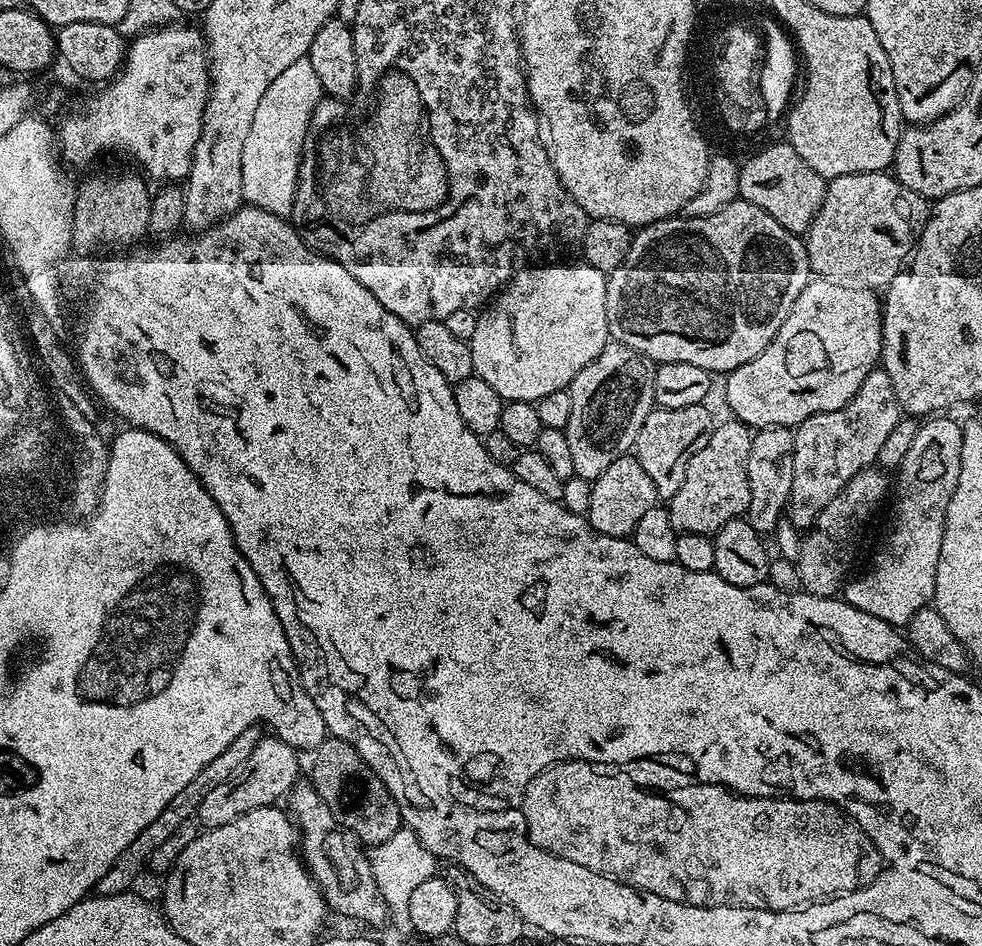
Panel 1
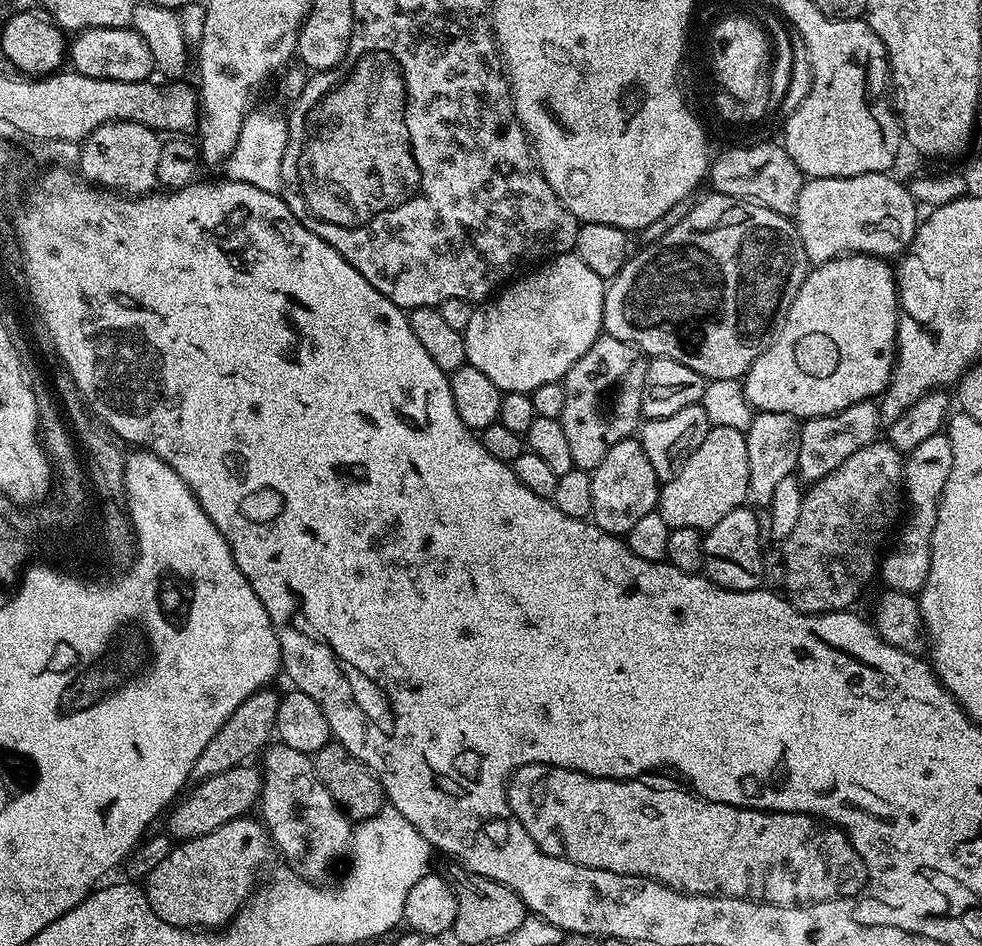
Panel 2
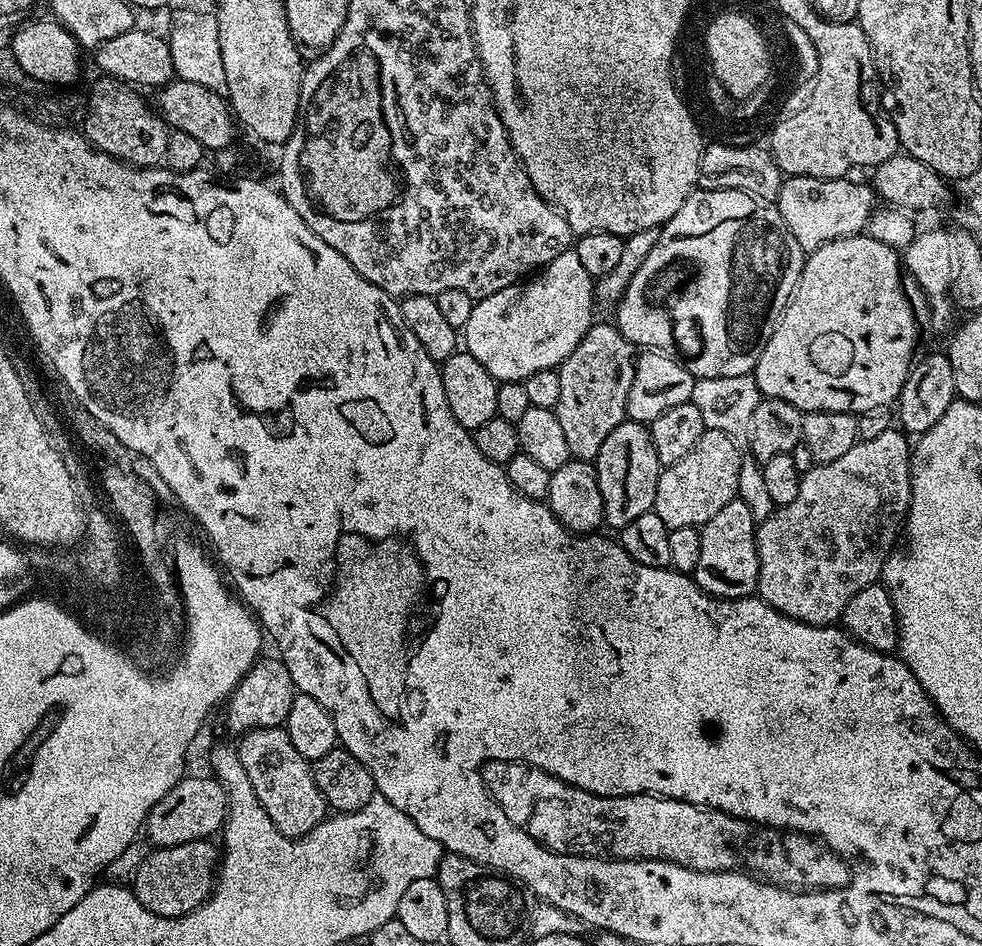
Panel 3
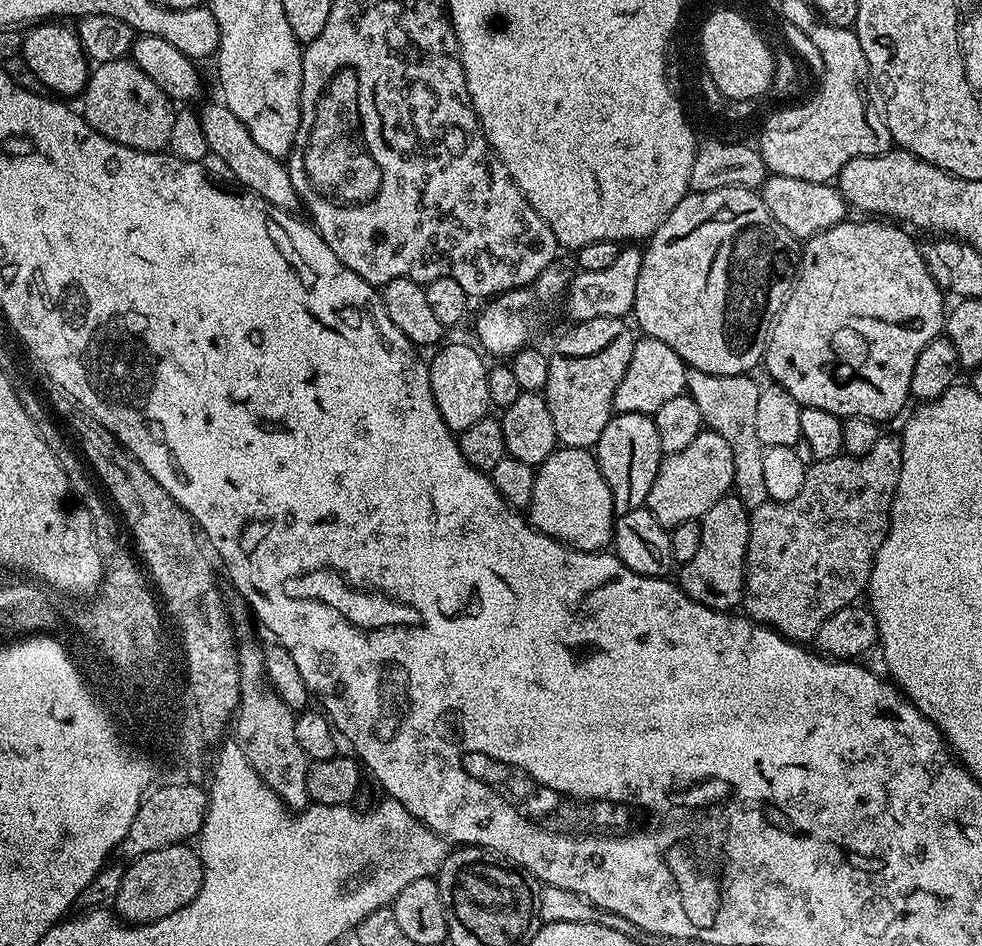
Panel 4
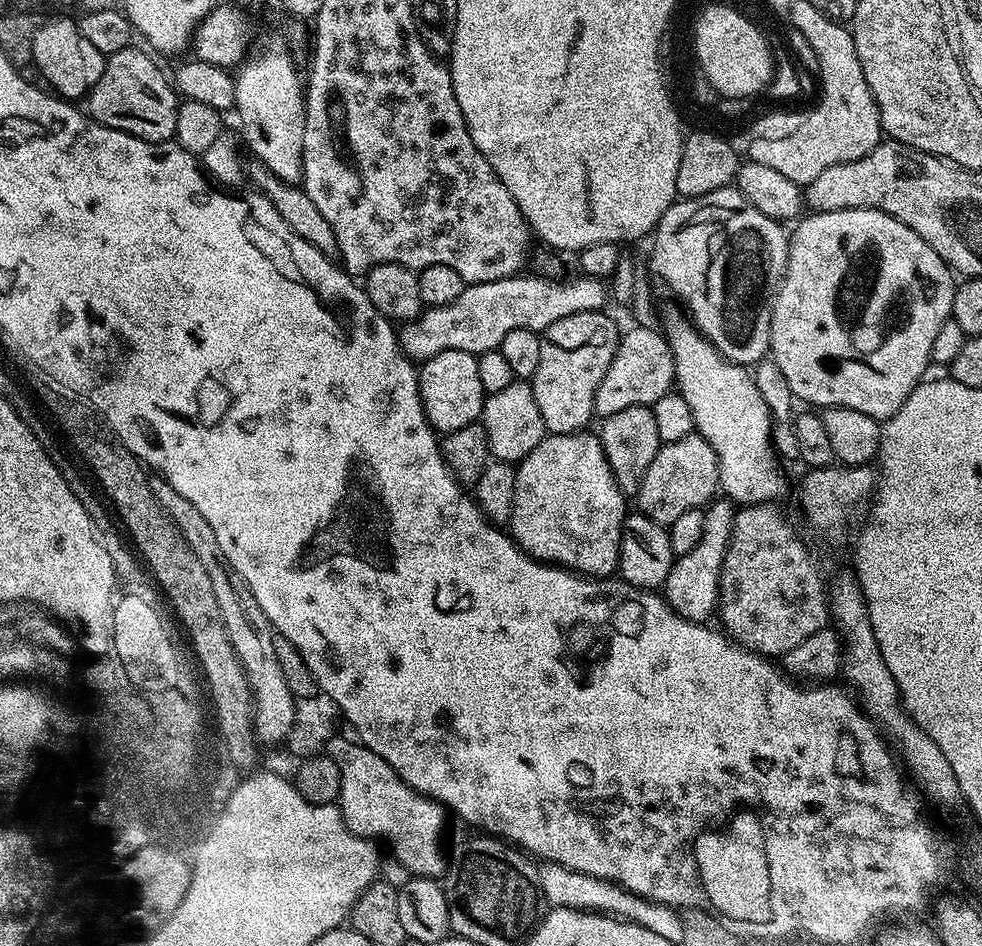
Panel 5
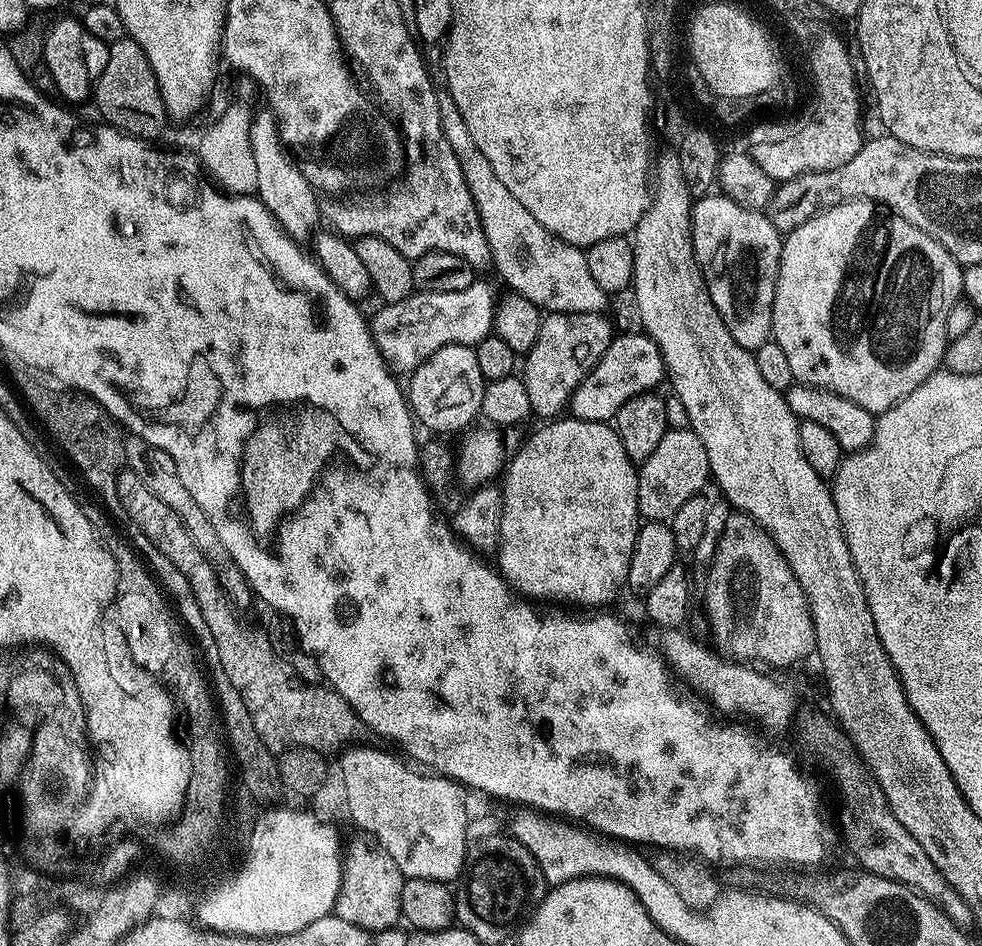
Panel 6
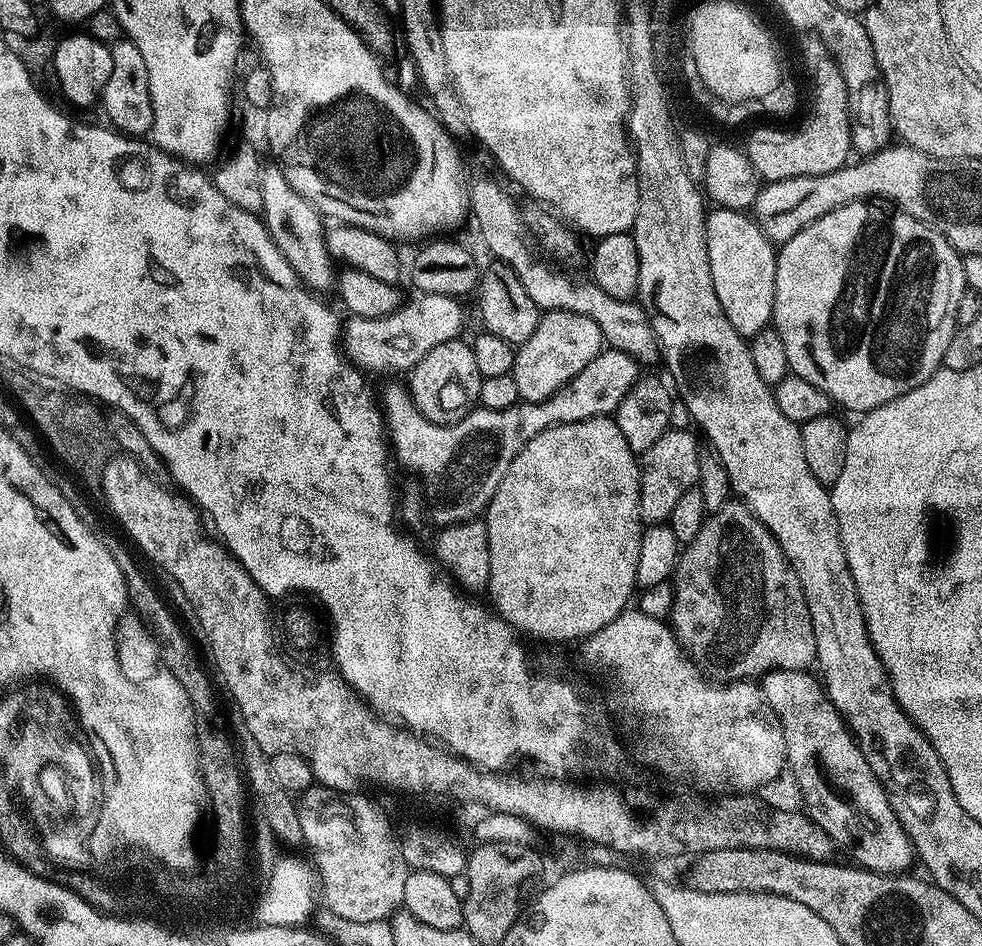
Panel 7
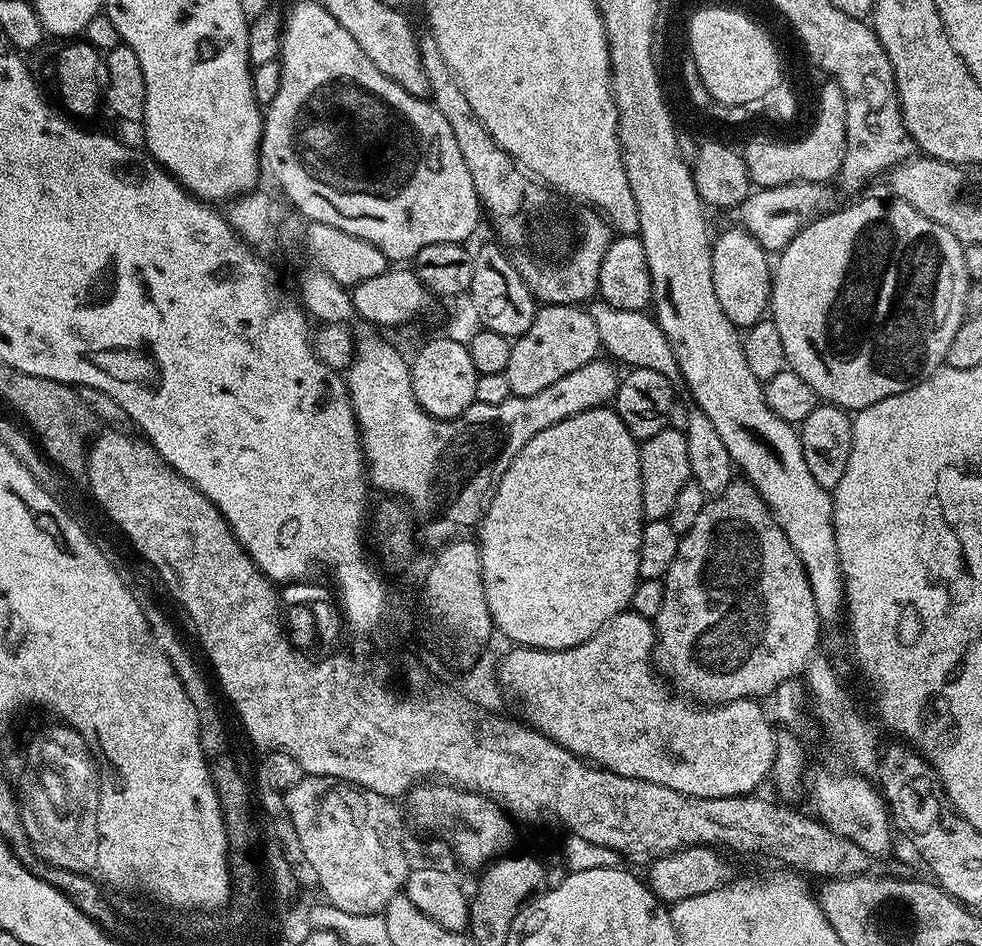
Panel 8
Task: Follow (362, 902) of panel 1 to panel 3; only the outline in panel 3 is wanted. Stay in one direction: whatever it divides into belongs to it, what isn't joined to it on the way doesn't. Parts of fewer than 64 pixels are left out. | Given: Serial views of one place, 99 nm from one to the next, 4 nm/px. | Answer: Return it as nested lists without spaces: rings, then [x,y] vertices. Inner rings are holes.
[[[287,727],[252,728],[239,740],[238,751],[246,778],[250,778],[250,786],[254,786],[258,802],[262,802],[262,810],[270,814],[270,822],[278,826],[283,836],[304,836],[324,821],[328,803],[314,782],[311,763],[298,754]]]

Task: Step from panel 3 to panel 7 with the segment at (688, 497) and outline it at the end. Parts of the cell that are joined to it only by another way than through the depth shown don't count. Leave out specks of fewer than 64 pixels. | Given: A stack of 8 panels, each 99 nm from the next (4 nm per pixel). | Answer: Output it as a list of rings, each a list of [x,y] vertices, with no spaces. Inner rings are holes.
[[[669,430],[639,457],[640,461],[640,510],[639,517],[644,522],[667,521],[670,510],[678,503],[678,498],[686,490],[697,487],[700,479],[701,441],[692,437],[688,430]]]

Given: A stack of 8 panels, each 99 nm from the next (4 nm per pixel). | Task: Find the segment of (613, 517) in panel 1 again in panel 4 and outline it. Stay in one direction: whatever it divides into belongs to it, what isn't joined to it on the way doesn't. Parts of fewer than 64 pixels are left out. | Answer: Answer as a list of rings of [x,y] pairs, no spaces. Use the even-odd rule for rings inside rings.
[[[616,412],[606,422],[602,438],[598,438],[594,455],[610,486],[612,511],[616,516],[630,510],[638,510],[648,503],[650,486],[660,469],[662,453],[658,442],[658,426],[655,419],[647,412]]]

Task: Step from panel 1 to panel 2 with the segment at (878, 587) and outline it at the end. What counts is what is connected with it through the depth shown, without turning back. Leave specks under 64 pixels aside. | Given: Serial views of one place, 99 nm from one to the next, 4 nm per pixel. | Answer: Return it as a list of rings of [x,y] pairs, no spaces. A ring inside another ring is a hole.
[[[937,434],[926,438],[926,442],[921,442],[914,446],[914,450],[907,453],[904,460],[904,492],[906,500],[912,503],[912,509],[907,509],[906,519],[903,521],[904,529],[900,532],[900,537],[891,545],[890,551],[881,559],[878,569],[878,580],[884,583],[885,589],[893,592],[907,592],[909,594],[919,593],[921,586],[928,580],[930,574],[930,558],[932,557],[932,531],[936,521],[936,506],[940,502],[940,493],[944,491],[944,483],[948,481],[948,475],[952,469],[952,447],[947,435]]]

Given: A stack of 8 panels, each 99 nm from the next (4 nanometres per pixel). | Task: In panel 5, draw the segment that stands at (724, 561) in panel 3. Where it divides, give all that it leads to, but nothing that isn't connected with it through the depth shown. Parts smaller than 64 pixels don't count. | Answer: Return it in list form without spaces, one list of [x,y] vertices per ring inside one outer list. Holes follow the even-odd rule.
[[[716,498],[704,508],[706,526],[702,539],[690,554],[675,557],[670,566],[670,574],[666,574],[666,582],[662,589],[665,602],[682,618],[697,622],[708,622],[713,619],[720,602],[720,571],[726,558],[728,543],[732,537],[732,523],[738,508],[727,498]]]

